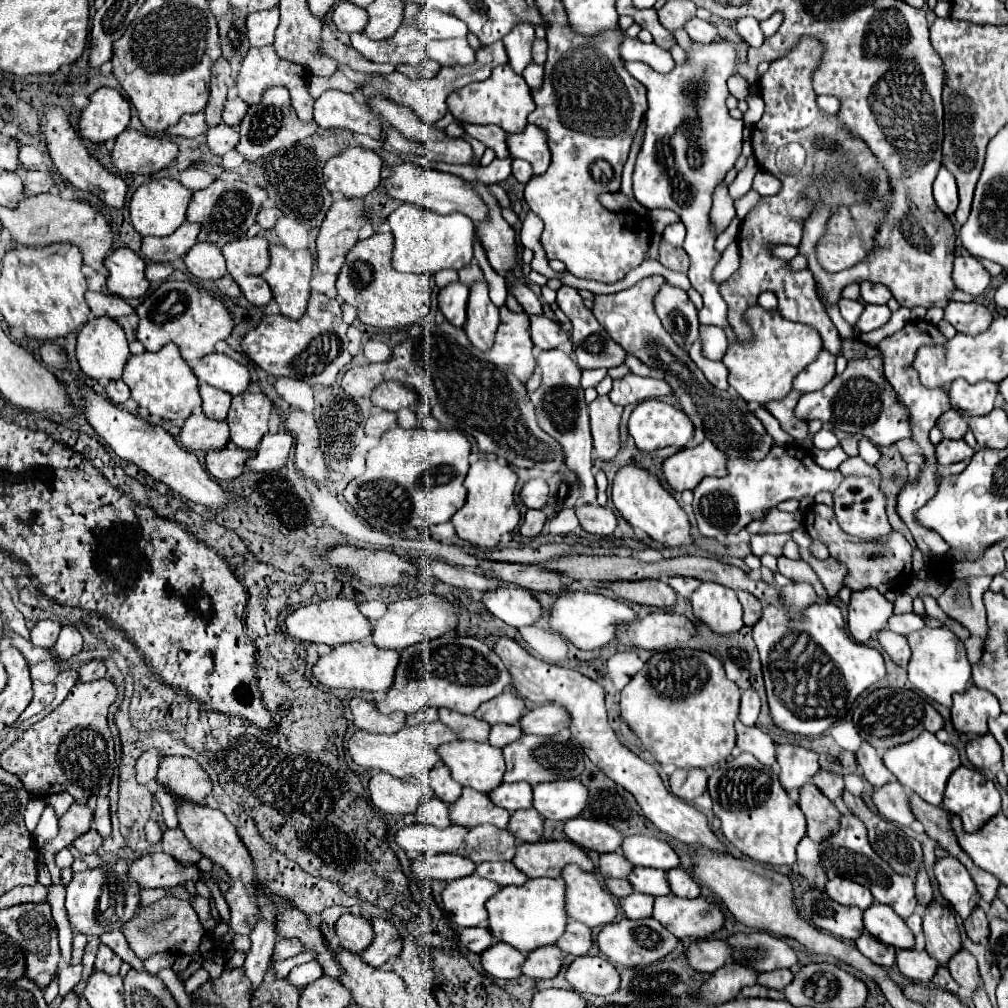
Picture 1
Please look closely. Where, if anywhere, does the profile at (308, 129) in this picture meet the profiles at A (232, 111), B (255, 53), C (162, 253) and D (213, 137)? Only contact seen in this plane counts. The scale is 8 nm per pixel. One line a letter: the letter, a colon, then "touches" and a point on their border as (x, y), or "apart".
A: touches (243, 116)
B: touches (289, 99)
C: apart
D: touches (238, 139)

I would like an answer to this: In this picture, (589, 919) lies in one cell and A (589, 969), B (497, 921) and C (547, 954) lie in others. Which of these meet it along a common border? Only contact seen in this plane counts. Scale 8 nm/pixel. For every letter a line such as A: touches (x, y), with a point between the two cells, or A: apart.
A: apart
B: touches (564, 897)
C: apart

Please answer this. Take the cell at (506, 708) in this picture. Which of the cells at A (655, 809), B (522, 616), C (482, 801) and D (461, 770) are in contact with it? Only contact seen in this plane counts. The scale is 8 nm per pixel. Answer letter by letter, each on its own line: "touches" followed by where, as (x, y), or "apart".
A: touches (520, 696)
B: apart
C: apart
D: apart

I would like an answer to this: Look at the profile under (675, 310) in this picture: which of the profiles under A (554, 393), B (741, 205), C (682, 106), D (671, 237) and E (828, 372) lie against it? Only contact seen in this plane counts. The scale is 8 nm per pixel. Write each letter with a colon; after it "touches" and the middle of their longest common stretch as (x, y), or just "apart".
A: apart
B: apart
C: touches (697, 317)
D: apart
E: apart

